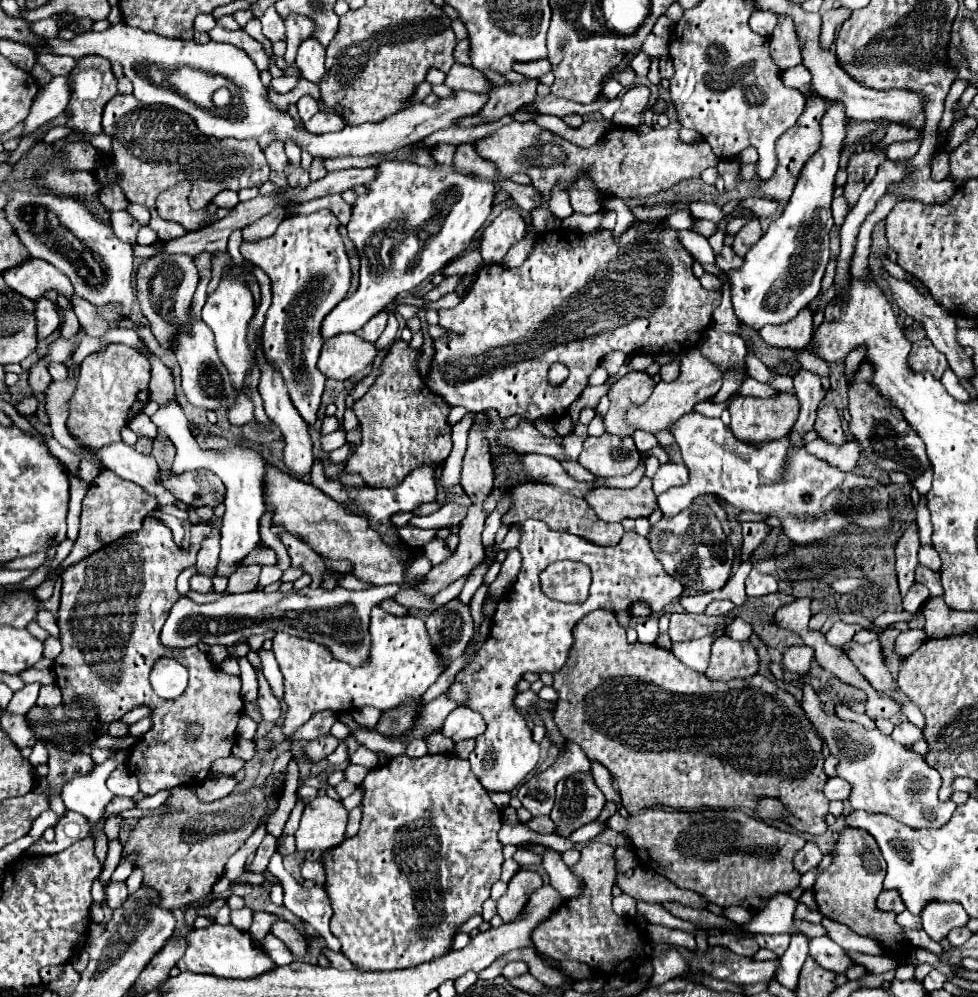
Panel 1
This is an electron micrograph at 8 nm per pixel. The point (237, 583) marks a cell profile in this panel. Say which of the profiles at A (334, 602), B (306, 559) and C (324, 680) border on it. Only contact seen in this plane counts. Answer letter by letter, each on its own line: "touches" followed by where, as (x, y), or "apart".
A: touches (241, 592)
B: apart
C: apart

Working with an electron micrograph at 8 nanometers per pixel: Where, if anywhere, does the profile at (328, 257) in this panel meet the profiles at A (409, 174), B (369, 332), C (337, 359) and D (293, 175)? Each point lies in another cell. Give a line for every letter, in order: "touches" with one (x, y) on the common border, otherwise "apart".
A: touches (327, 316)
B: apart
C: touches (318, 359)
D: apart

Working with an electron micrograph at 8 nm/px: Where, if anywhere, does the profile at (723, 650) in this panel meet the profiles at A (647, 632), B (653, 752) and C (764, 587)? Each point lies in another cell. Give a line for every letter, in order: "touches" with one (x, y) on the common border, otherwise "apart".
A: apart
B: touches (730, 679)
C: apart

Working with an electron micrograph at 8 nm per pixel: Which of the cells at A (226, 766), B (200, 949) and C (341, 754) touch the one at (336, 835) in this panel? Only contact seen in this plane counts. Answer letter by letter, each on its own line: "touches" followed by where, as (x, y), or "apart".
A: apart
B: apart
C: apart

